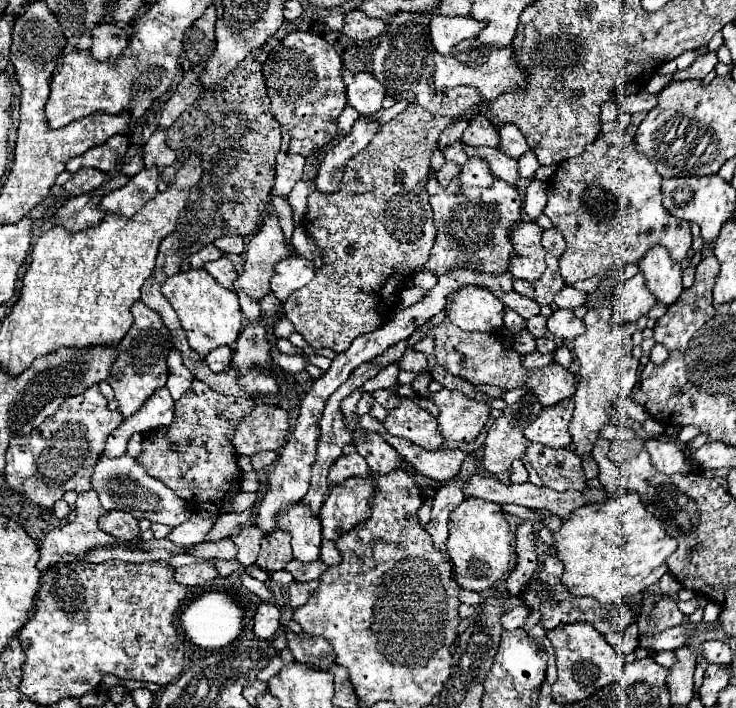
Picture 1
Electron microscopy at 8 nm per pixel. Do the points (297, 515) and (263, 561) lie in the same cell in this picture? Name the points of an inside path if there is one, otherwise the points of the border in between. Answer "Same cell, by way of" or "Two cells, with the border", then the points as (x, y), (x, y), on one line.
Two cells, with the border (278, 529), (287, 530), (291, 534), (290, 544), (293, 559)

